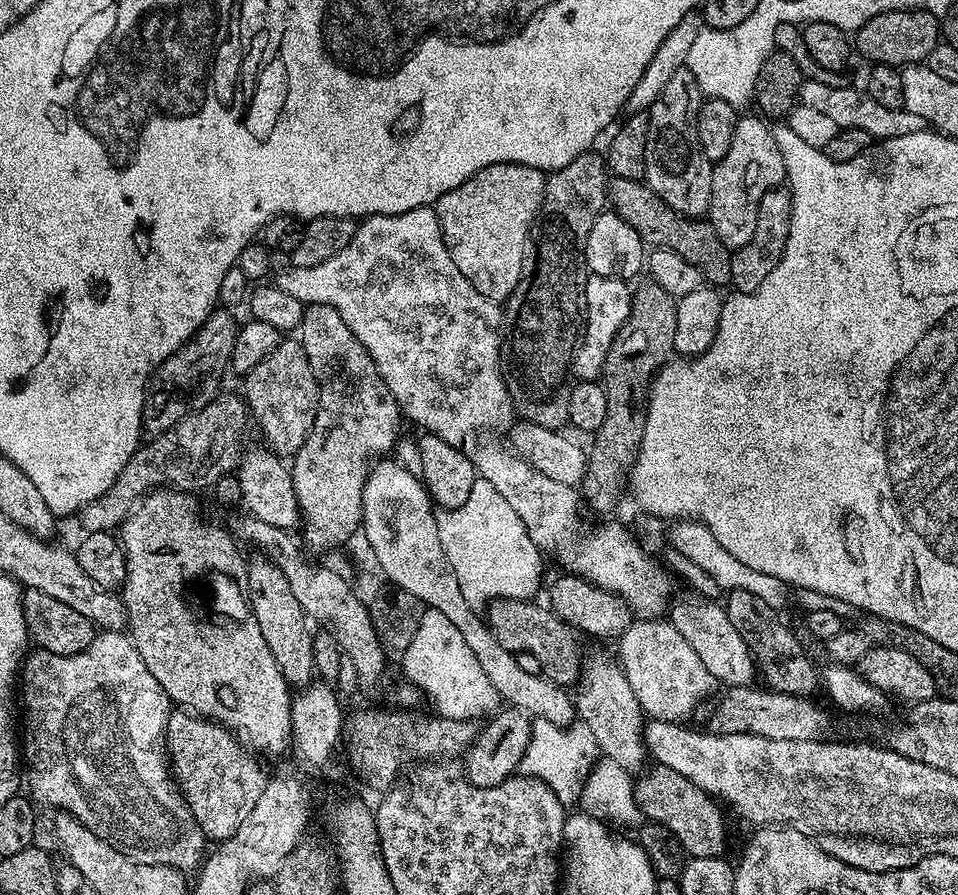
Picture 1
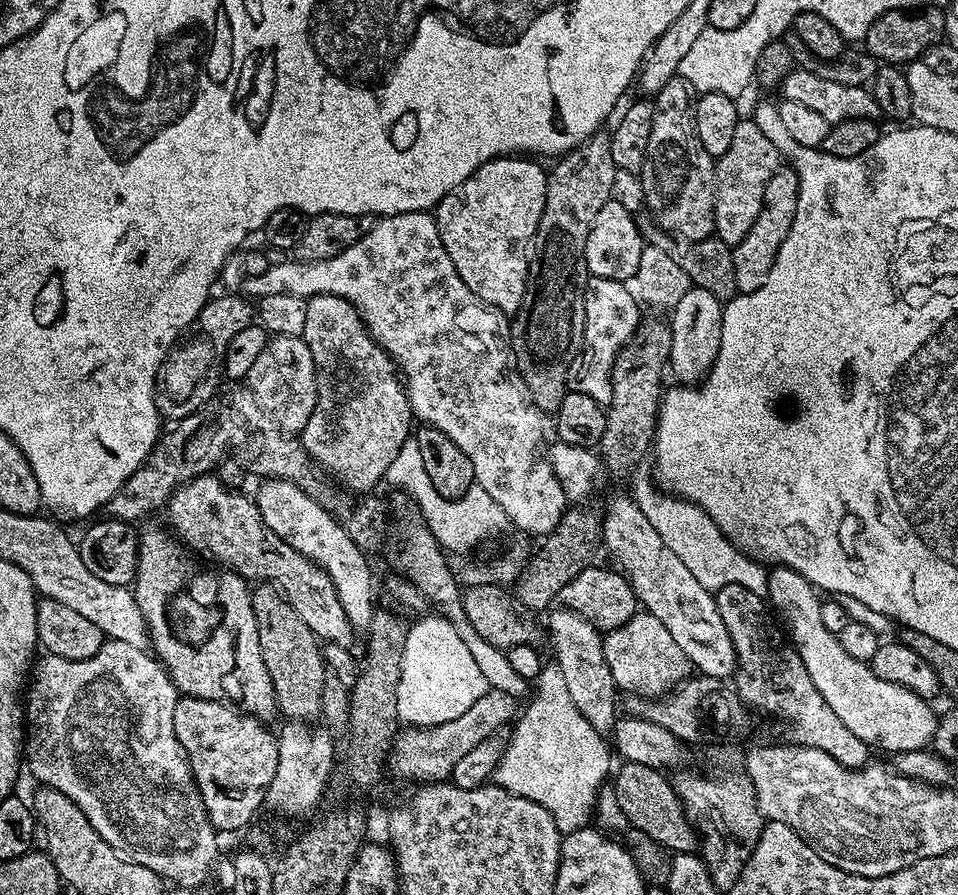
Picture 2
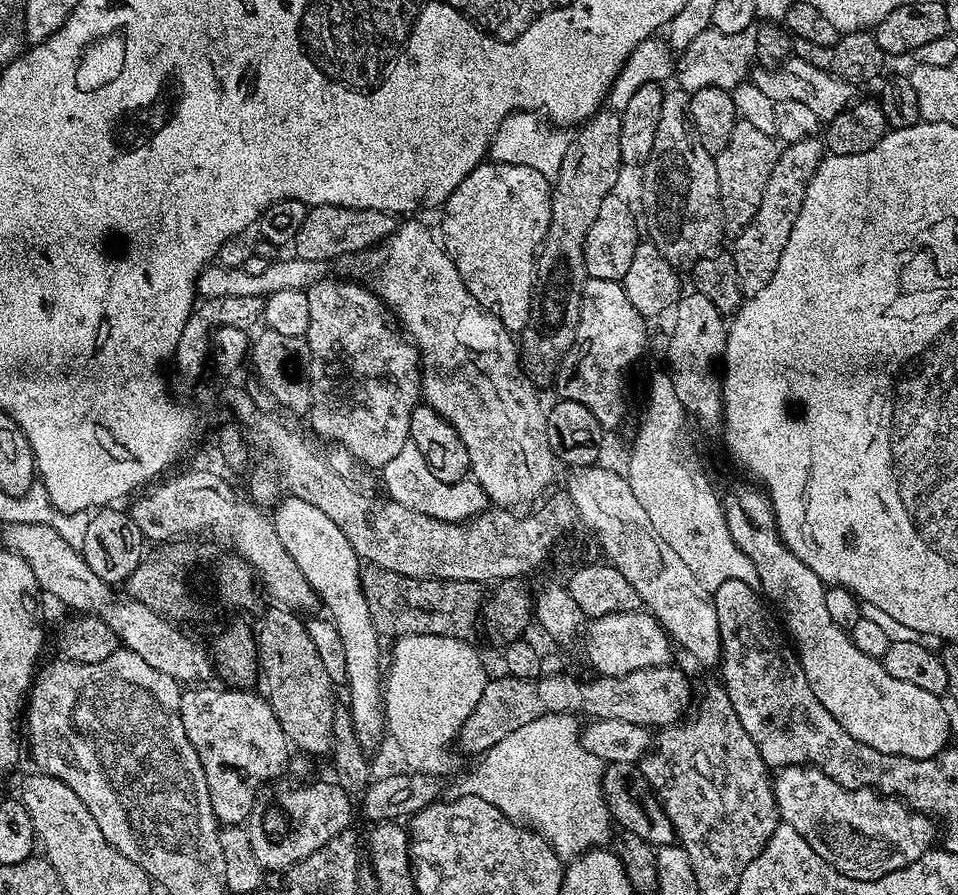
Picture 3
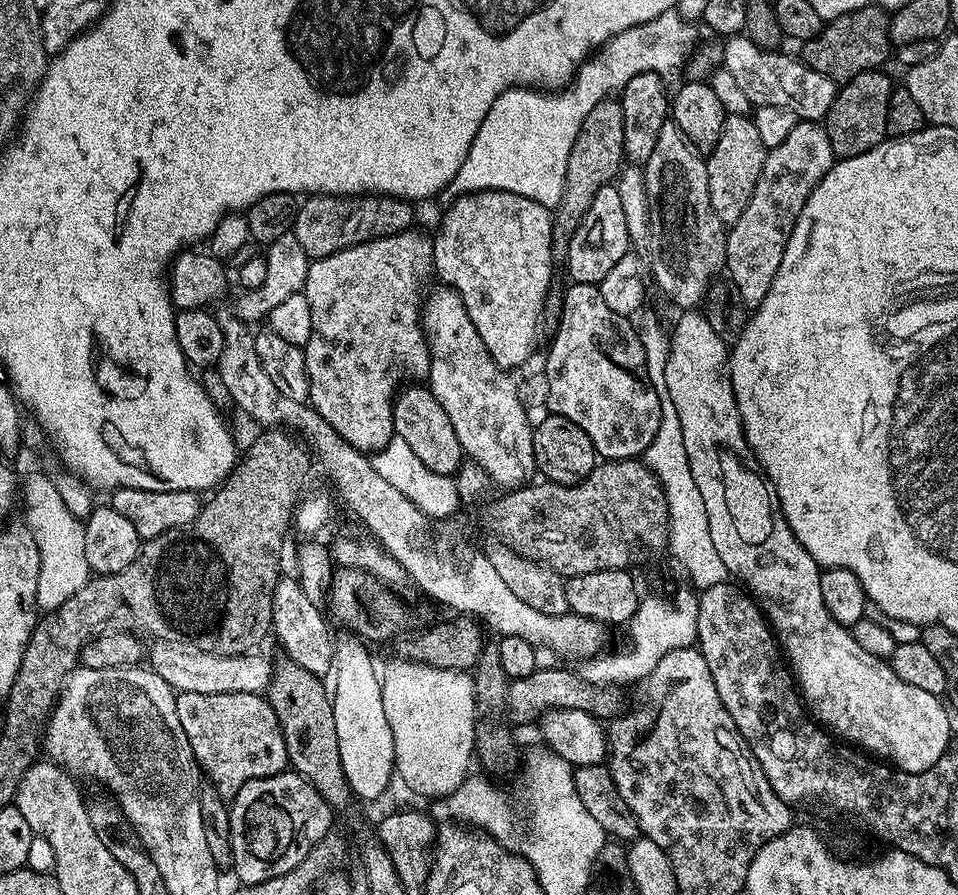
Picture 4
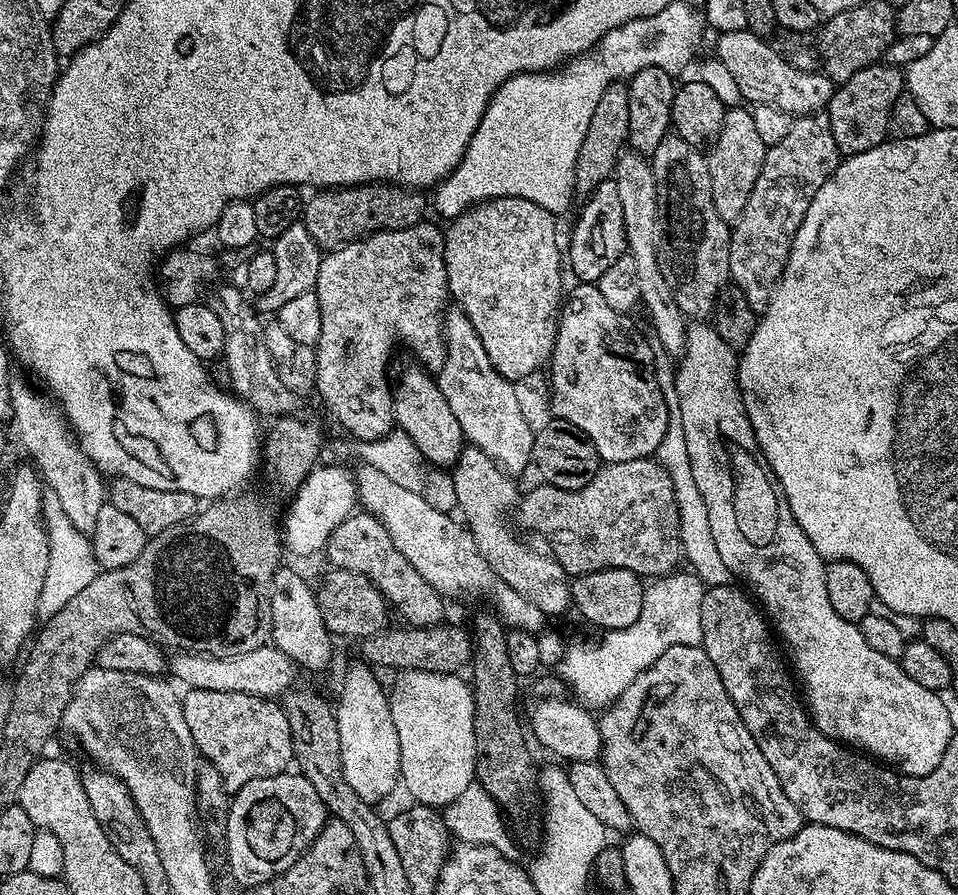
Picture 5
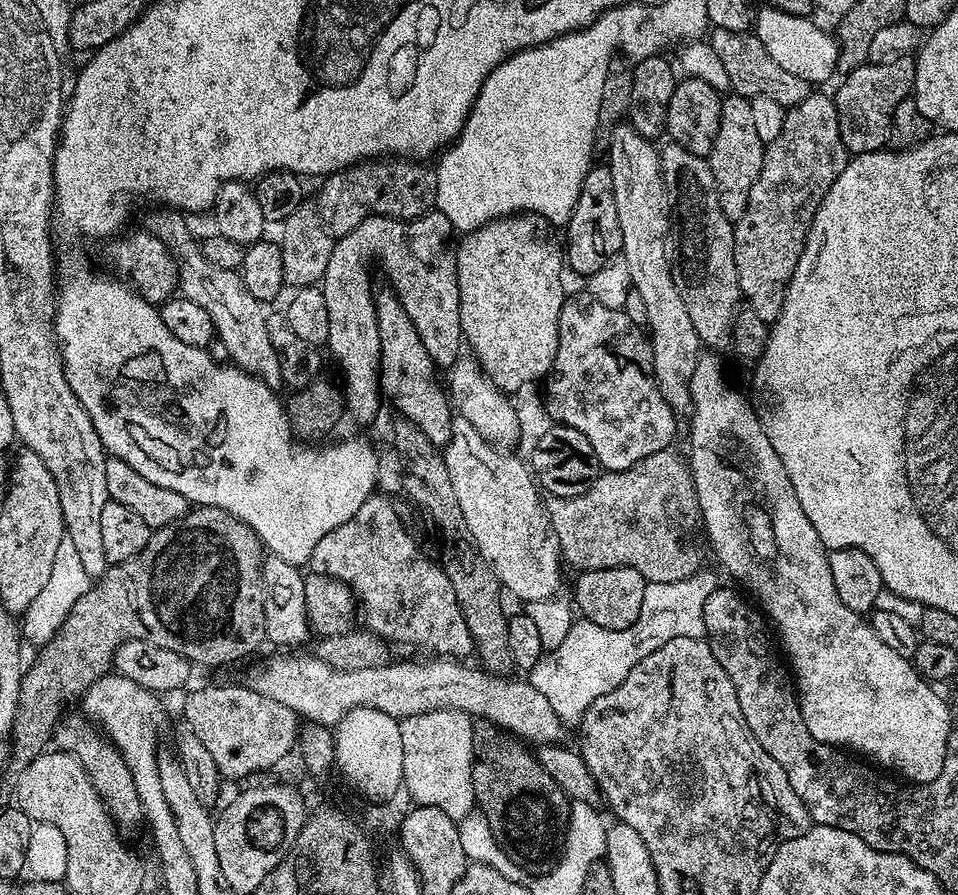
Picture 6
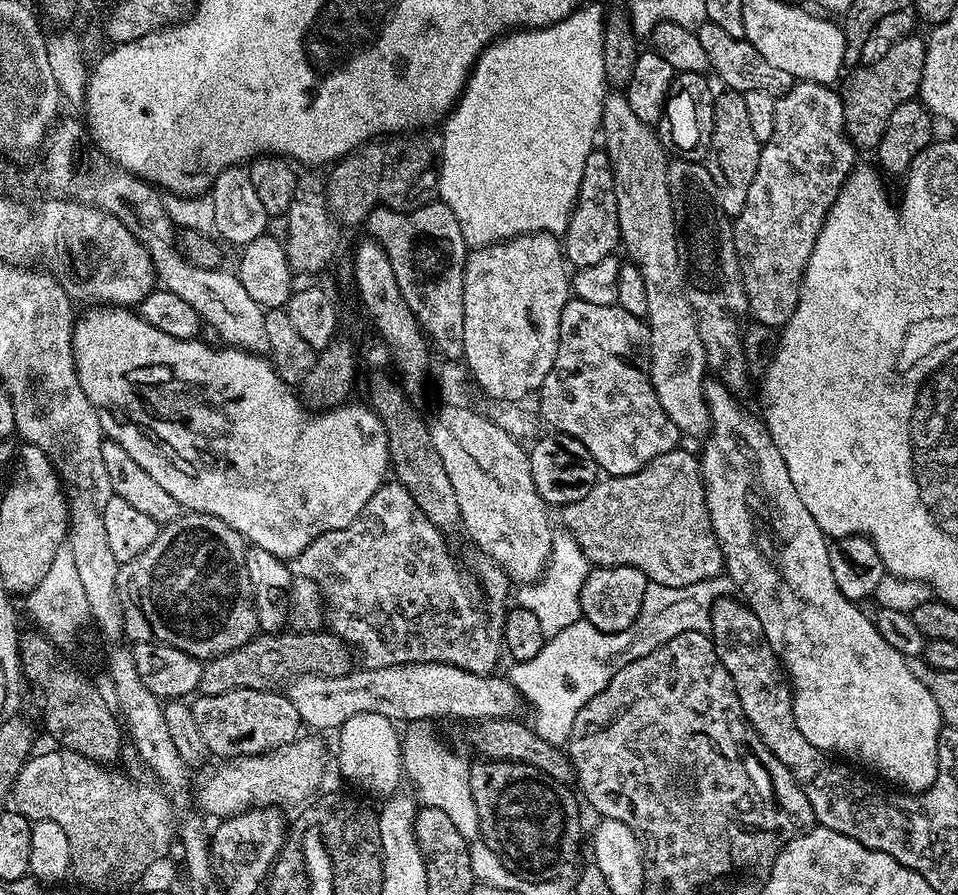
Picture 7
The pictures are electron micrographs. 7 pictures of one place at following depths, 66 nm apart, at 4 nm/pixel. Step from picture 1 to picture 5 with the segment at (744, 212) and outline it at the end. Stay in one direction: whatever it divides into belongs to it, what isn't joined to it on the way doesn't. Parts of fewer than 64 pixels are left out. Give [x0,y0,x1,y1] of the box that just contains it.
[706,106,766,222]

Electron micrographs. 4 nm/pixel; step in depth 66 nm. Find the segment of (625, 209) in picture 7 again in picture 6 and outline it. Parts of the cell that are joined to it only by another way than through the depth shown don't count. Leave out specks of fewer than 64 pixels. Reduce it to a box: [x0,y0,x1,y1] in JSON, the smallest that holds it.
[606,122,702,414]

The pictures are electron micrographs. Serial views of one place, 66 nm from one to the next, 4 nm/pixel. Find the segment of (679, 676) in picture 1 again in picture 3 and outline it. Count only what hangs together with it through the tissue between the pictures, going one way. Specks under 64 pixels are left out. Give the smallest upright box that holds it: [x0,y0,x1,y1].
[583,610,674,676]

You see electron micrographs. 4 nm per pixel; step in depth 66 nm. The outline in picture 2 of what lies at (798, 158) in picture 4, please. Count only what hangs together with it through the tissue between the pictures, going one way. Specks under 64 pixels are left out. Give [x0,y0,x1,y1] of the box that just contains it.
[732,166,800,293]

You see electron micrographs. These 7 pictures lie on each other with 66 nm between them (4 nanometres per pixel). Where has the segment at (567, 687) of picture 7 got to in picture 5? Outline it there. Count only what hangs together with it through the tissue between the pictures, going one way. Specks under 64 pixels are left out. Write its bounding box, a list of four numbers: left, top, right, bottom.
[558,570,705,710]

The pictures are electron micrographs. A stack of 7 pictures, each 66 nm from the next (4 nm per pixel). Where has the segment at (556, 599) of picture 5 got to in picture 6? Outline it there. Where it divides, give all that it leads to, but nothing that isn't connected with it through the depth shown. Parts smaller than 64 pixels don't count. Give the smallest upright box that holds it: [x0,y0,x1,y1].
[442,418,562,602]

